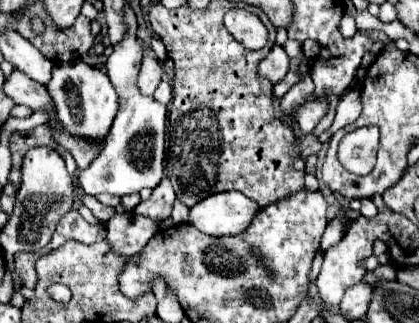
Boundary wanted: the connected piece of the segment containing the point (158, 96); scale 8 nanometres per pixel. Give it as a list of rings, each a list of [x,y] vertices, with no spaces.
[[[163,80],[159,86],[157,86],[157,90],[155,90],[155,100],[159,100],[159,102],[163,102],[163,104],[169,104],[169,100],[171,100],[171,84],[167,82],[167,80]]]

